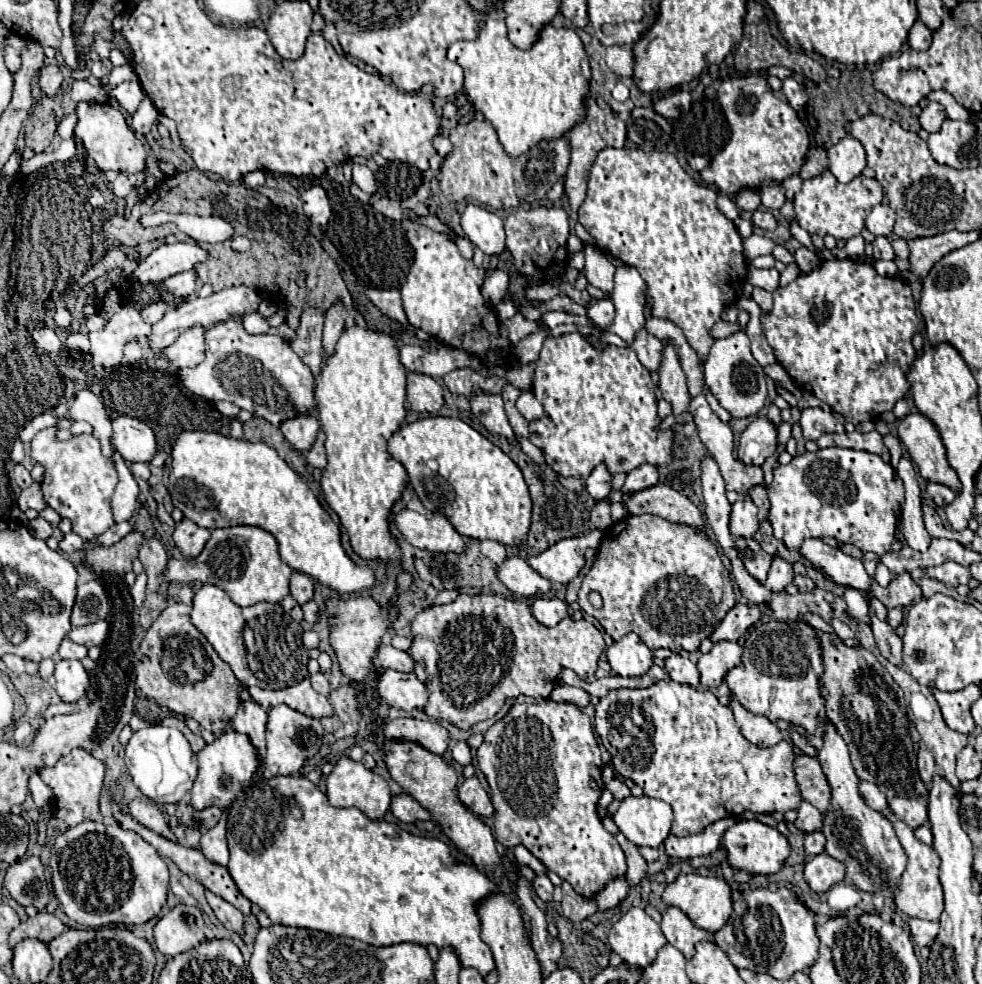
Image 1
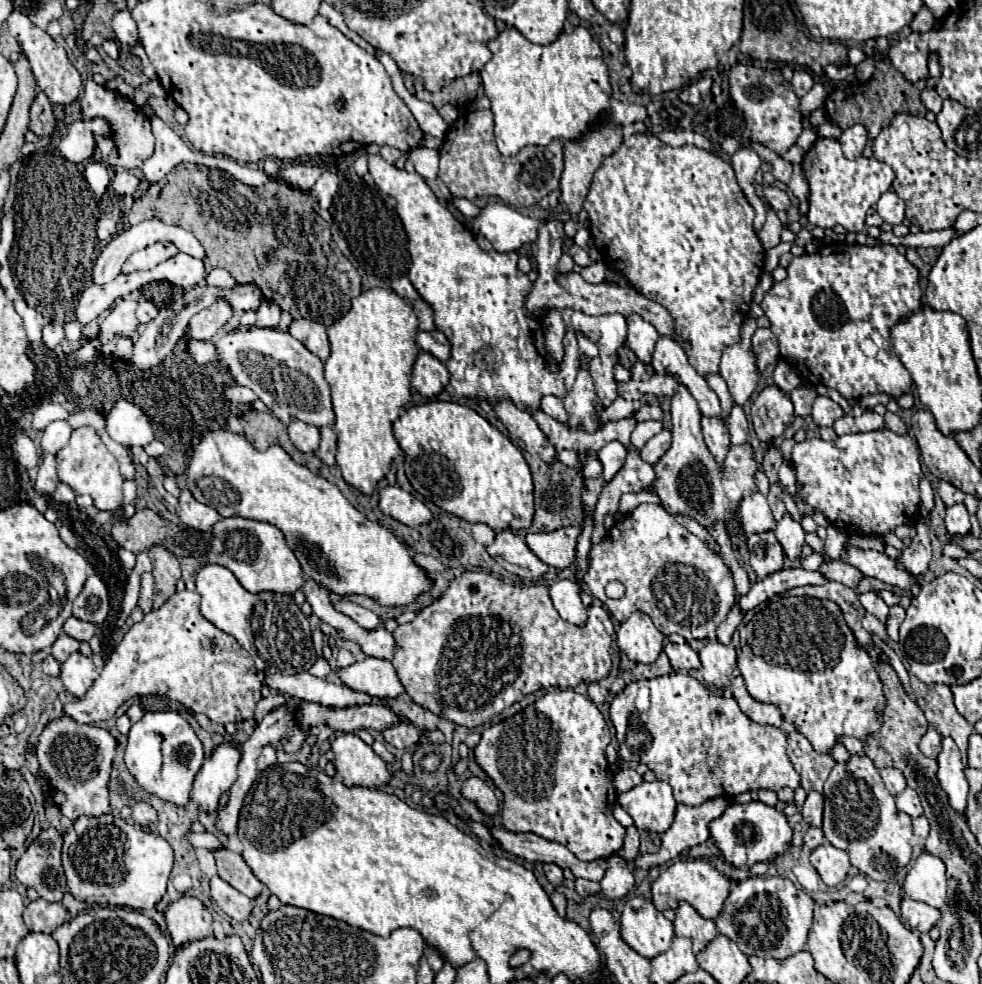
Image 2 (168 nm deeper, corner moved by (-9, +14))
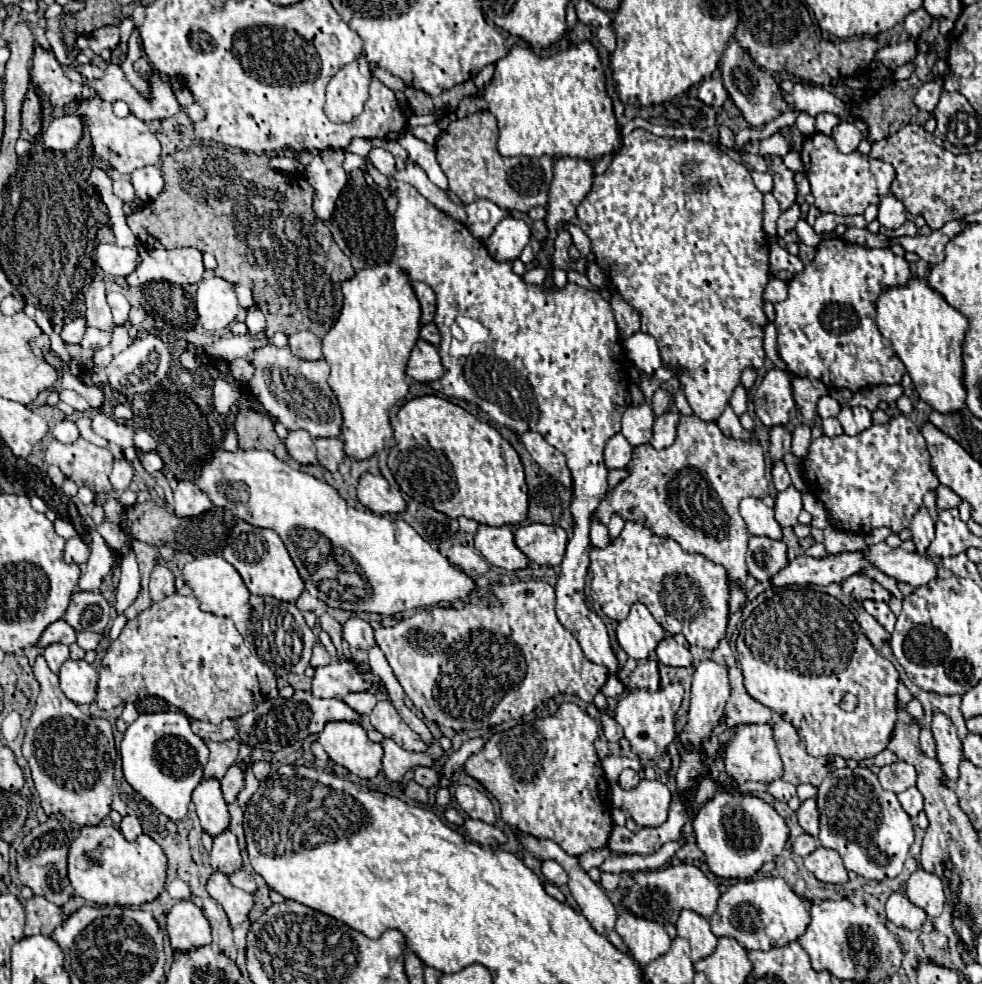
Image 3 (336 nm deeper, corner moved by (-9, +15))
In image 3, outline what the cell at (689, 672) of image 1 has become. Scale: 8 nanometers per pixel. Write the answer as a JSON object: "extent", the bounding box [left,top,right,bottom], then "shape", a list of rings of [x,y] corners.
{"extent":[656,636,692,666],"shape":[[[666,636],[658,648],[656,648],[660,664],[666,666],[690,666],[692,664],[692,654],[686,646],[680,646],[672,636]]]}

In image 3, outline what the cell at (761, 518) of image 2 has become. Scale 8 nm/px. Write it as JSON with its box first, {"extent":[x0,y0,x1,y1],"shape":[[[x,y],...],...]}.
{"extent":[740,498,782,540],"shape":[[[744,498],[740,502],[740,514],[748,526],[748,532],[754,536],[768,536],[782,540],[782,530],[774,520],[774,510],[766,506],[760,498]]]}

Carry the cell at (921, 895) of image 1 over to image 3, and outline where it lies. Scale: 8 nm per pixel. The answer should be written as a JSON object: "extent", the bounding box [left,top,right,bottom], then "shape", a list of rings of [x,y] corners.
{"extent":[906,868,946,918],"shape":[[[918,868],[910,874],[906,882],[906,896],[912,904],[926,910],[928,918],[938,916],[946,902],[942,880],[934,872],[926,872],[924,868]]]}

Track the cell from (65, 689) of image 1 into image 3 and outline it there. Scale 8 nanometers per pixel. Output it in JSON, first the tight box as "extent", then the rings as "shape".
{"extent":[60,660,96,706],"shape":[[[66,660],[60,666],[60,688],[68,700],[78,706],[90,704],[96,698],[96,670],[86,660]]]}

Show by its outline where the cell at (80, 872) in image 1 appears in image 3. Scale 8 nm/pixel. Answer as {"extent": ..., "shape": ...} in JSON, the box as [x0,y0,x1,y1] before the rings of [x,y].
{"extent":[68,826,168,906],"shape":[[[84,826],[74,838],[68,852],[68,878],[74,894],[94,904],[106,906],[140,906],[152,902],[164,890],[168,858],[164,850],[148,836],[126,840],[116,826]]]}

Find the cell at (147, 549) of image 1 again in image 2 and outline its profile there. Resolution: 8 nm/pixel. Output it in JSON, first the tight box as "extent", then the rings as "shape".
{"extent":[148,547,180,609],"shape":[[[152,547],[148,551],[148,555],[150,555],[152,567],[154,567],[152,569],[154,583],[156,583],[154,585],[154,607],[158,609],[176,591],[176,583],[180,579],[180,563],[164,547]]]}

